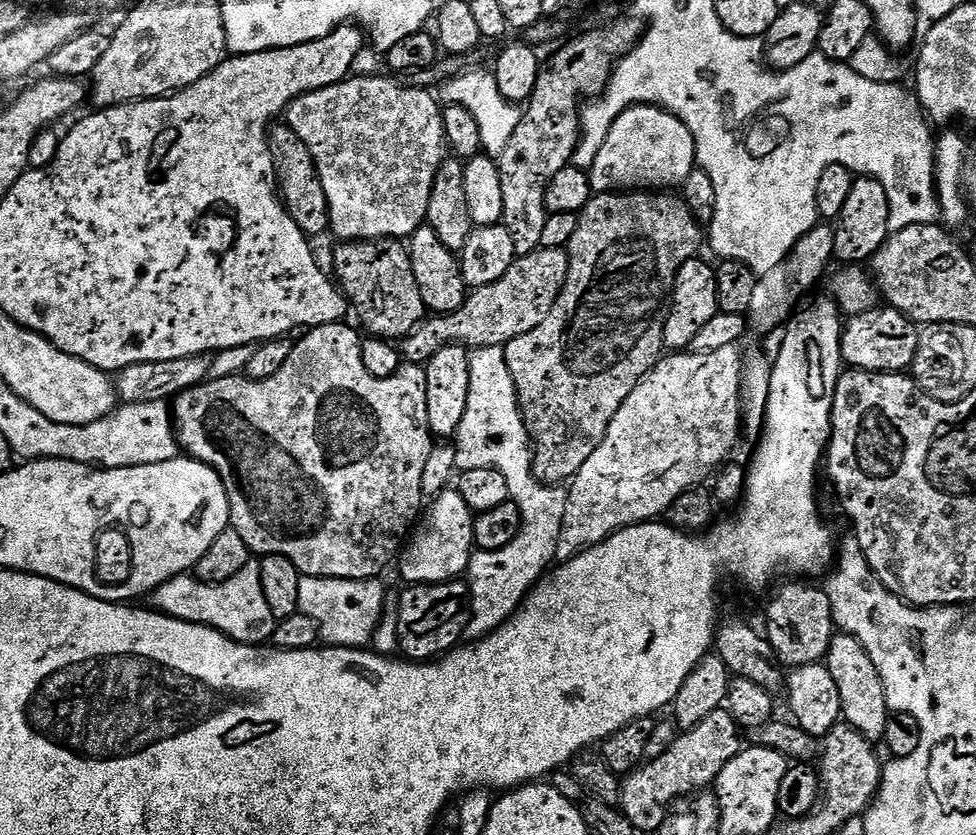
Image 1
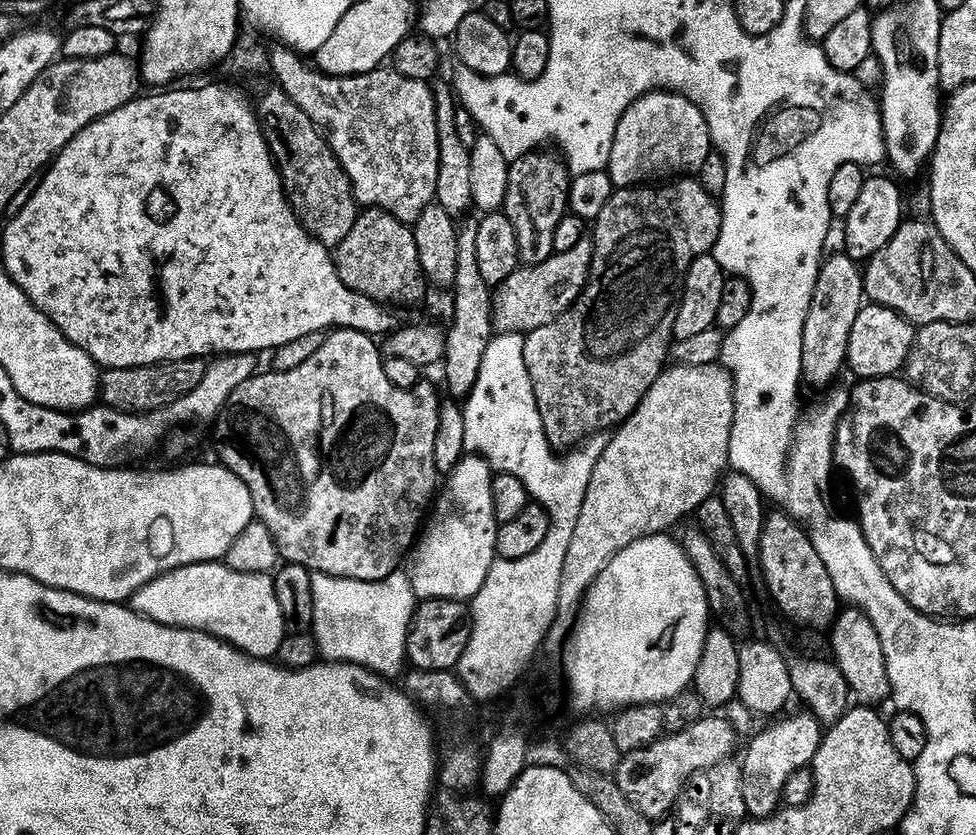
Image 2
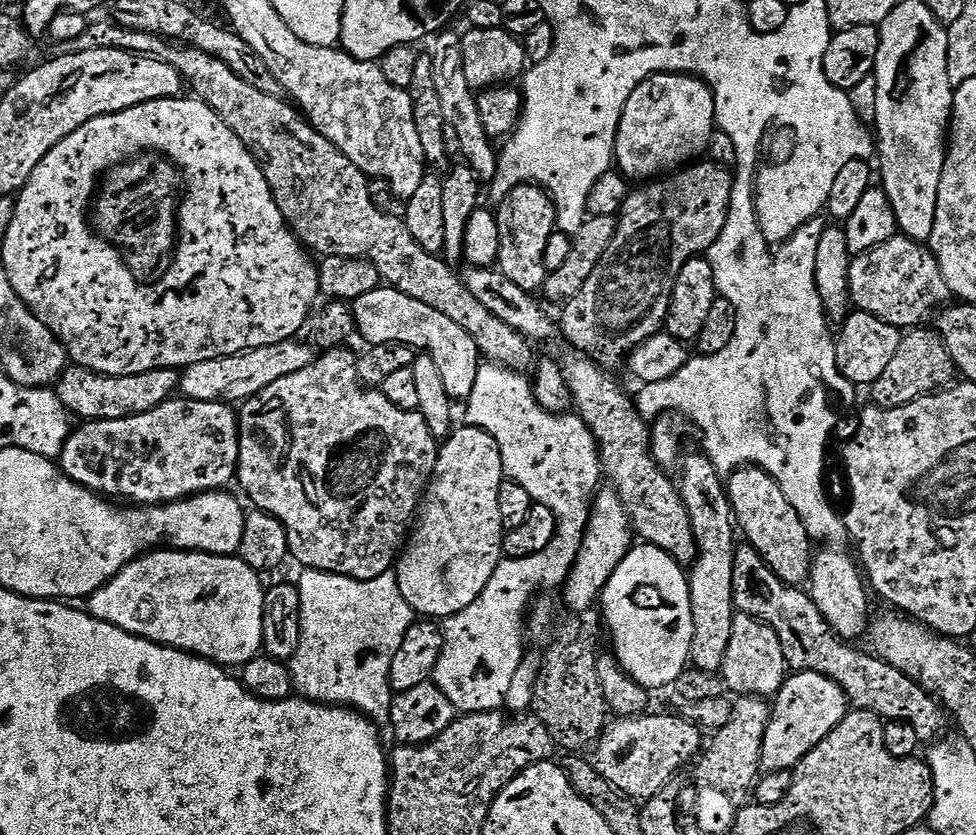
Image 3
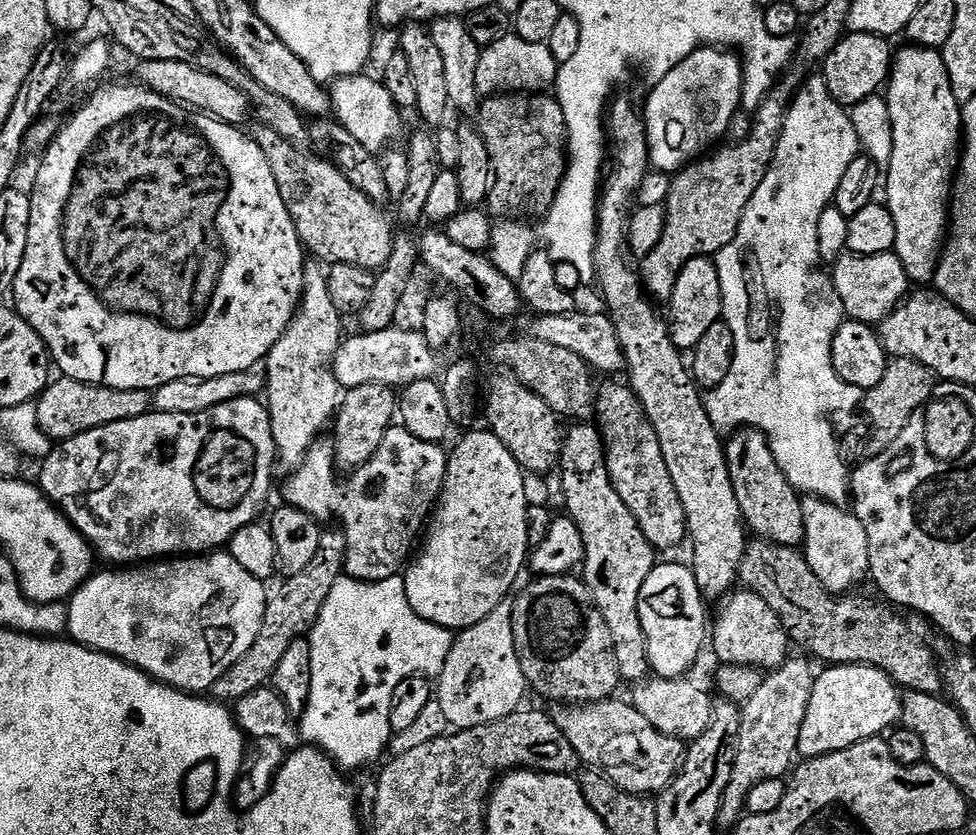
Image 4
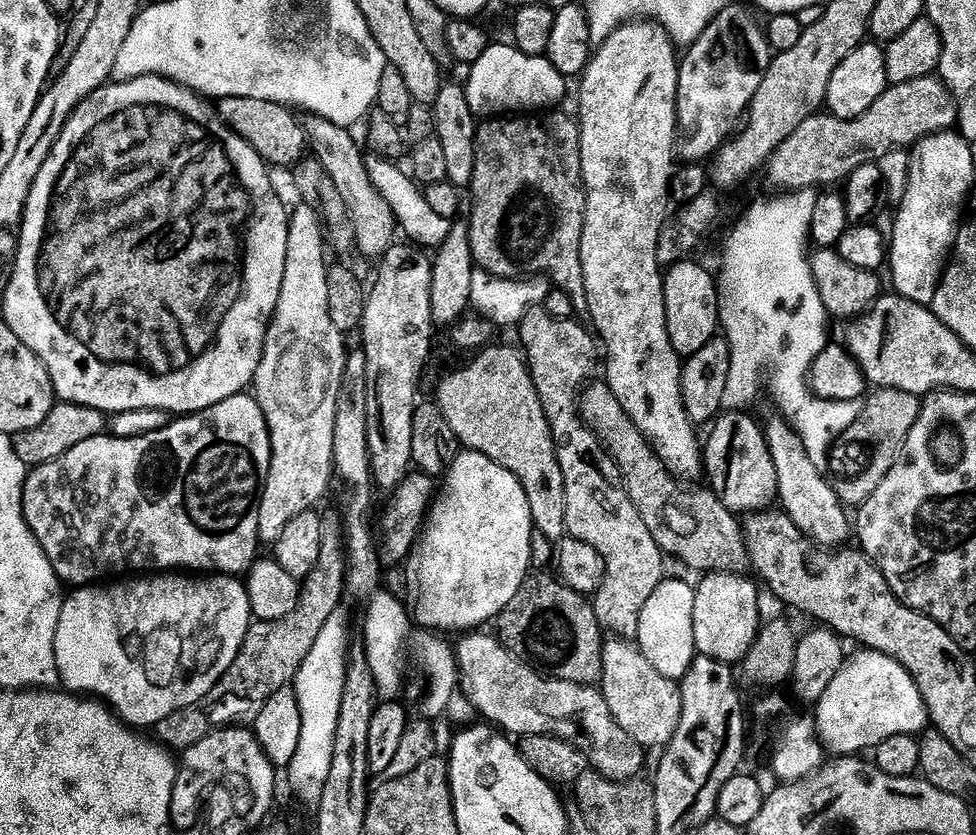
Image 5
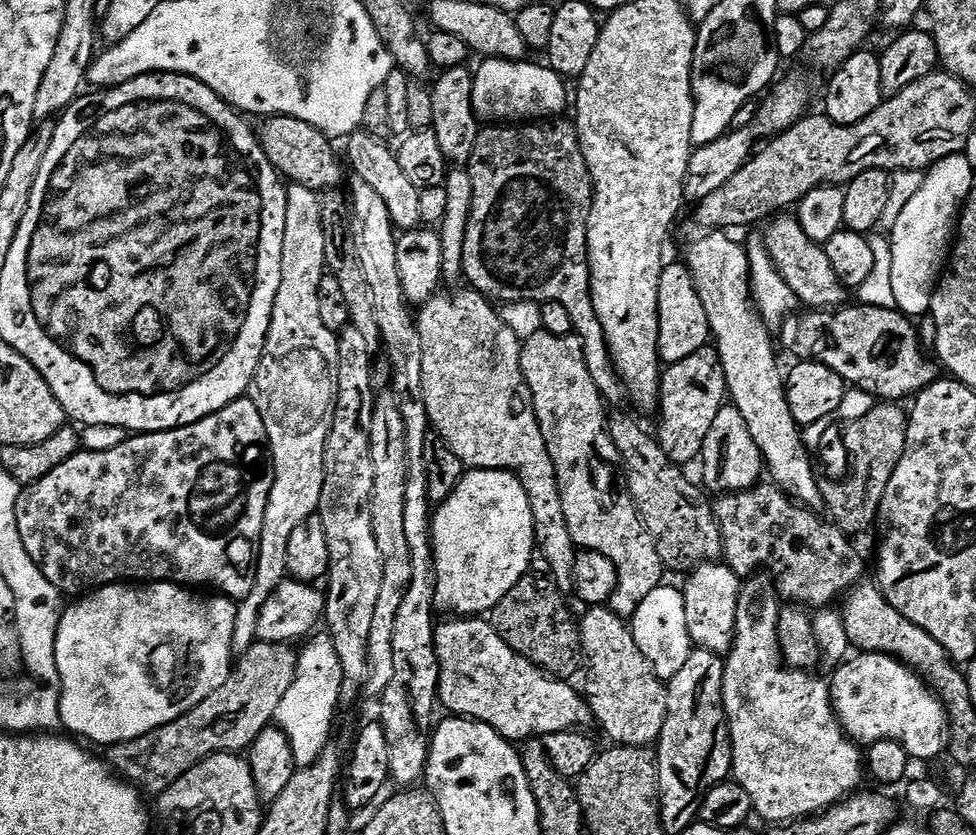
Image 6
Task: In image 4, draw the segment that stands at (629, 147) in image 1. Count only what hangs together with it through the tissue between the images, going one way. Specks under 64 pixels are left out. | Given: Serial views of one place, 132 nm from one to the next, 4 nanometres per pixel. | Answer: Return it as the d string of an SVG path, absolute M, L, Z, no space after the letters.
M697 48L694 54L690 54L670 74L666 74L651 85L652 93L648 101L642 107L642 119L644 122L644 134L648 139L648 162L655 171L675 174L681 168L688 167L701 155L700 148L712 144L716 139L723 137L737 115L736 107L742 104L742 91L744 89L744 73L741 61L731 51L714 48Z

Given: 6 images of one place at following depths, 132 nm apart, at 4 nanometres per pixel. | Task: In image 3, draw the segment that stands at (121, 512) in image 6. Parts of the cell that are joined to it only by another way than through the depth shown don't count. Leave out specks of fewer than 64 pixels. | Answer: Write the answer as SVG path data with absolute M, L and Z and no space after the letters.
M165 402L159 408L155 408L153 412L148 412L145 416L137 416L135 418L125 418L117 420L111 425L112 432L108 432L105 436L95 436L91 432L91 427L84 426L84 429L73 431L71 436L64 443L64 451L58 459L59 467L73 480L75 484L81 484L83 488L89 488L96 495L105 498L115 498L120 502L131 502L136 506L157 506L170 504L176 500L183 500L192 496L199 496L202 492L215 492L217 490L227 489L228 483L235 481L238 476L240 467L240 422L235 411L227 403L191 403L190 408L179 408L173 402Z

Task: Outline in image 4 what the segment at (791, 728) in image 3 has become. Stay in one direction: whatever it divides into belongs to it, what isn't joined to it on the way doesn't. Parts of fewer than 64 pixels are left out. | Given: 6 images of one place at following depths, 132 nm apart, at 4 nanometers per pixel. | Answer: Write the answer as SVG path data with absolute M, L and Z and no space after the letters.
M865 664L828 666L812 681L804 720L795 741L801 757L825 756L887 733L897 723L902 696L886 673Z

